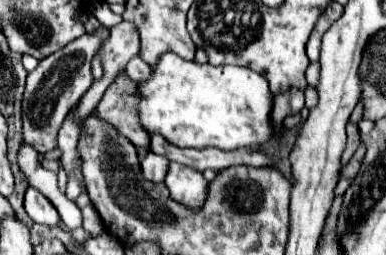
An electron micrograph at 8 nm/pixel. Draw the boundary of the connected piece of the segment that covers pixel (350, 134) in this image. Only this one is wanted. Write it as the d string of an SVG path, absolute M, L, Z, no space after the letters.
M349 123L347 125L347 147L343 151L343 157L341 157L341 167L345 167L349 163L349 159L353 157L353 153L357 151L361 143L361 133L359 133L359 127L355 123Z

